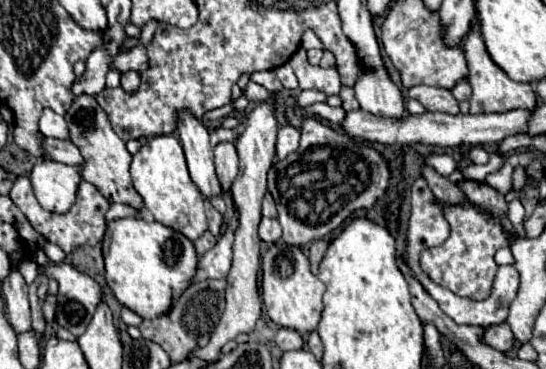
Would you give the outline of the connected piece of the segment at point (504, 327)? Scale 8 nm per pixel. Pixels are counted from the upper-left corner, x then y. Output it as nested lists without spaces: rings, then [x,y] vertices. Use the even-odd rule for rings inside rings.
[[[502,322],[500,326],[490,326],[486,328],[486,334],[484,334],[484,342],[488,346],[494,346],[496,350],[500,352],[508,352],[512,346],[514,346],[514,336],[512,336],[512,330],[506,322]]]

